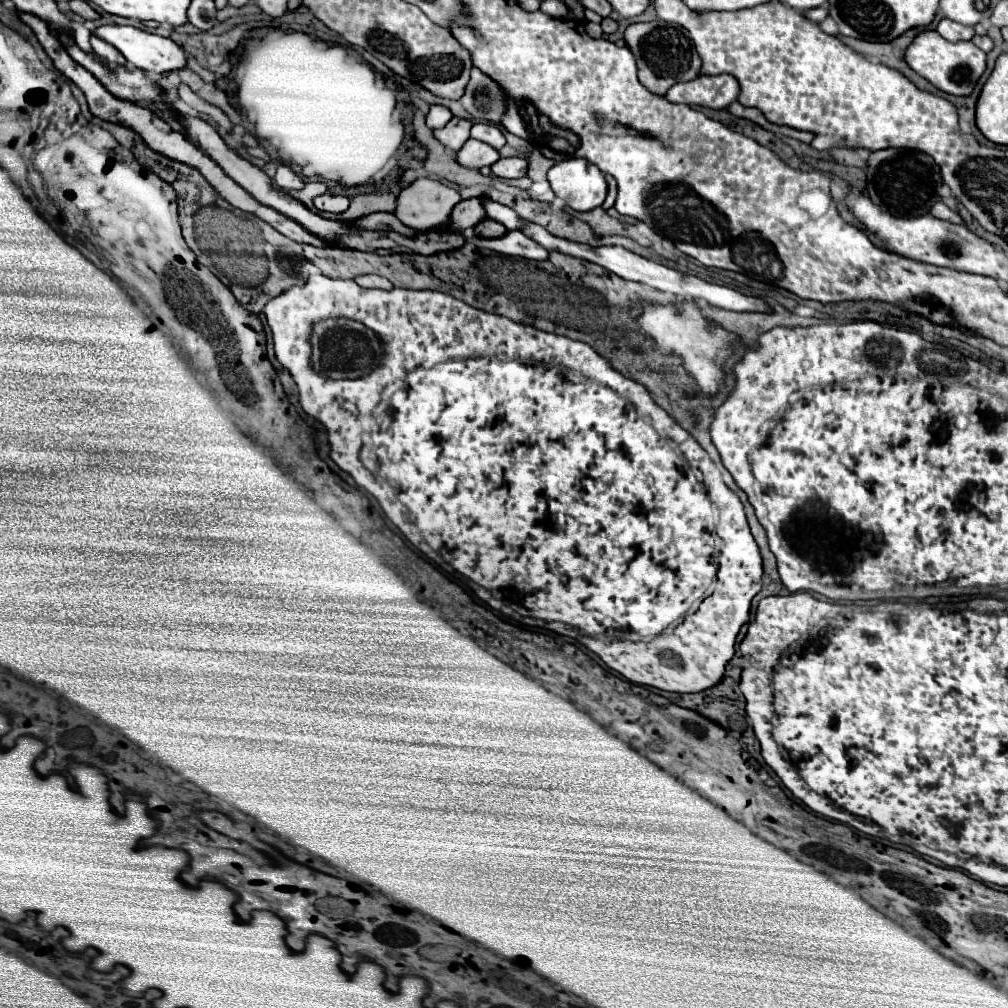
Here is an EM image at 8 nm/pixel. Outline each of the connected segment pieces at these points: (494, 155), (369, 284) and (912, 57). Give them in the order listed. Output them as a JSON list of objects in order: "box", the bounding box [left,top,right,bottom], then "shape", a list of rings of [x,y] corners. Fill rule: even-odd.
[{"box":[458,138,500,168],"shape":[[[470,138],[462,150],[458,152],[458,162],[462,166],[468,168],[482,168],[482,166],[492,166],[494,162],[500,160],[498,150],[494,150],[490,144],[486,142],[478,142],[474,138]]]},{"box":[356,276,392,290],"shape":[[[356,276],[358,286],[362,288],[380,288],[380,290],[392,290],[392,282],[382,276]]]},{"box":[906,30,986,96],"shape":[[[922,30],[914,36],[910,48],[906,48],[906,64],[938,90],[954,96],[968,96],[974,90],[974,84],[978,82],[982,72],[986,70],[986,54],[970,40],[960,40],[952,44],[938,36],[936,30]]]}]

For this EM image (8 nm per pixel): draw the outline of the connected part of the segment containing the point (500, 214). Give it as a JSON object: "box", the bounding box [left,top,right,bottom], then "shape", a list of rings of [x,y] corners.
{"box":[480,198,520,230],"shape":[[[480,198],[480,200],[482,200],[482,206],[486,208],[486,216],[488,218],[498,220],[508,230],[518,230],[520,228],[520,216],[512,208],[504,206],[504,204],[498,204],[494,200],[486,200],[486,198]]]}

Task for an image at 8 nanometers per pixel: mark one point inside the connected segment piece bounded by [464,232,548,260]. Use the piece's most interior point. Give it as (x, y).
(512, 243)

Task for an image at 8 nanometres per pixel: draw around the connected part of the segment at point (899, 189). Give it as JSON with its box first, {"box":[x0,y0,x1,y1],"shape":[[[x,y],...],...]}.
{"box":[866,148,942,218],"shape":[[[888,148],[888,150],[874,150],[868,152],[866,162],[866,192],[874,204],[878,204],[882,210],[890,212],[898,218],[914,218],[924,216],[930,212],[930,204],[938,200],[936,186],[942,184],[940,168],[934,164],[934,160],[918,150],[906,150],[906,148]]]}

